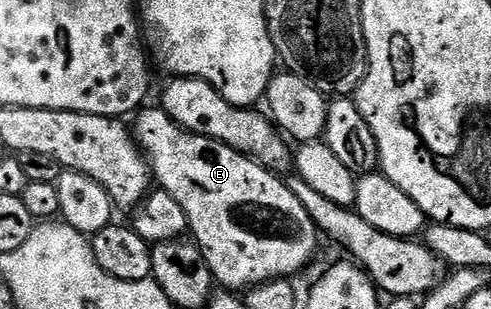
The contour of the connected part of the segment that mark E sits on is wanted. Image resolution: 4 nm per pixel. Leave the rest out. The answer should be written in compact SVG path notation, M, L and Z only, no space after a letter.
M145 111L137 116L138 124L133 124L132 127L136 142L150 164L157 186L172 193L172 197L180 201L180 209L184 209L188 217L189 234L202 250L204 261L215 280L226 289L249 289L259 283L266 283L269 279L294 277L313 257L320 232L312 217L308 217L308 209L304 209L304 205L296 201L292 189L288 189L285 181L251 156L215 139L186 131L179 123L167 117L165 111Z

